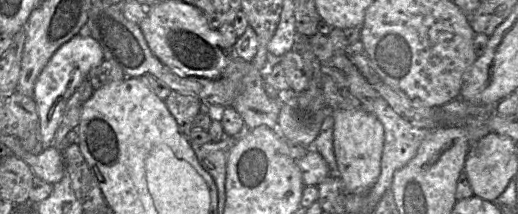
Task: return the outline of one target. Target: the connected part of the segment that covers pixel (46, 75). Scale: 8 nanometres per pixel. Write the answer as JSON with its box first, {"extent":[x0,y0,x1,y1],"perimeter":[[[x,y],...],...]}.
{"extent":[32,34,103,148],"perimeter":[[[77,34],[64,43],[42,69],[32,94],[37,107],[38,134],[42,148],[51,146],[68,99],[81,83],[88,79],[91,69],[101,64],[103,60],[100,44],[91,36],[83,37]]]}

